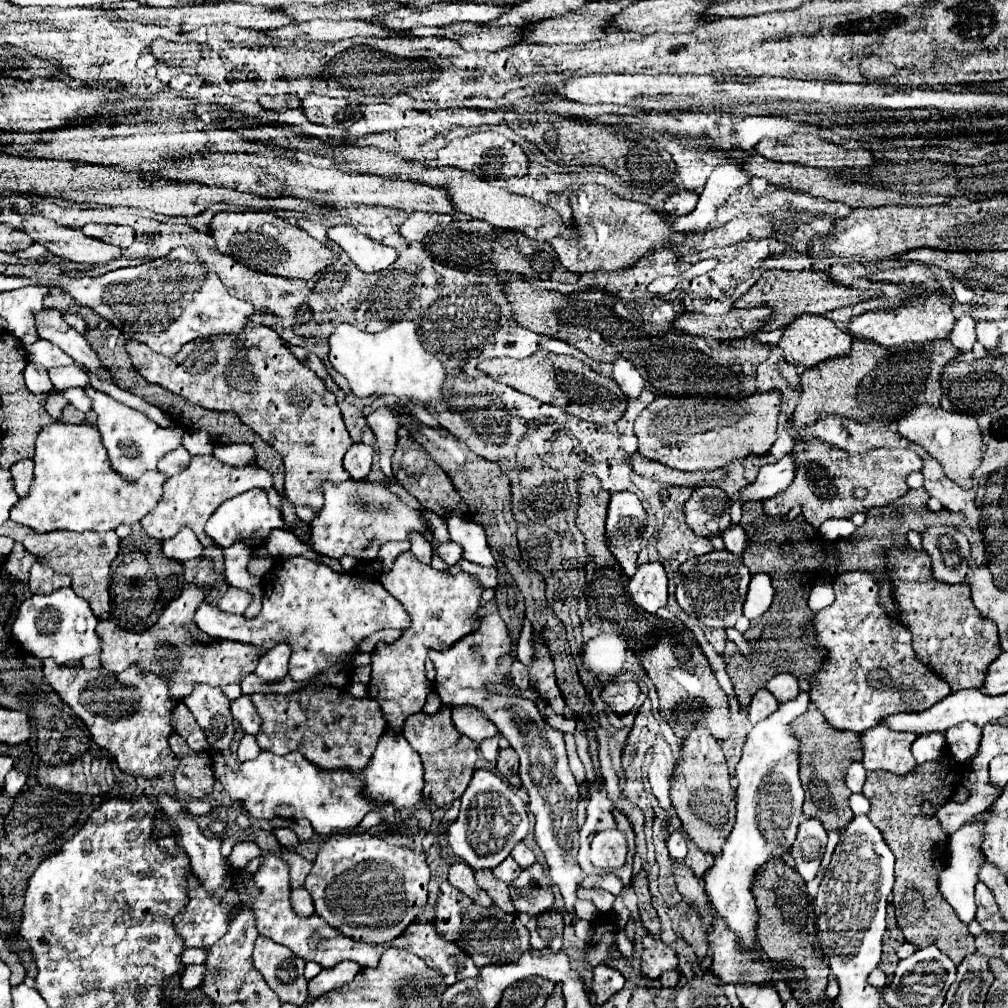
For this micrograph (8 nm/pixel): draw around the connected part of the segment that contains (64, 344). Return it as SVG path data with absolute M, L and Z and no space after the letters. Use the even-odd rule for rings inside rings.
M42 307L40 311L34 313L34 319L36 319L36 331L38 331L40 339L46 339L46 341L58 345L80 367L88 369L98 379L112 383L112 375L100 365L100 361L96 359L96 353L90 349L90 345L84 339L84 335L76 333L76 329L72 329L62 319L62 313L58 309L46 309L46 307Z

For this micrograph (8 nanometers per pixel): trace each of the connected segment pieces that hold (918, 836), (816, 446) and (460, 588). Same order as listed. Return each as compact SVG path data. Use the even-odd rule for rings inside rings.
M946 751L946 755L936 765L924 763L906 775L894 775L890 771L868 771L864 785L864 795L872 803L868 819L880 829L886 845L896 855L894 907L898 927L902 929L908 943L916 947L936 945L956 965L968 953L976 951L974 935L970 935L968 927L956 917L956 911L938 891L938 873L946 865L946 835L934 815L922 815L920 805L928 801L934 807L942 807L952 797L964 773L966 767L958 761L952 761L952 755Z
M796 437L792 459L796 461L796 477L792 485L780 491L776 497L764 499L764 513L770 517L780 517L786 515L792 507L800 505L806 521L814 529L818 529L826 519L850 517L856 511L866 513L870 507L892 503L908 491L906 477L912 471L922 469L922 459L910 449L874 449L868 453L852 455L820 441L818 437ZM858 487L868 489L868 495L864 499L854 497L854 489Z
M412 551L402 553L394 561L392 571L380 575L380 583L406 609L410 615L410 627L394 645L378 643L372 651L372 679L368 683L368 695L380 703L388 725L400 733L406 717L422 711L426 695L432 689L424 671L428 651L446 651L472 631L484 589L464 571L460 575L448 575L446 571L420 563Z

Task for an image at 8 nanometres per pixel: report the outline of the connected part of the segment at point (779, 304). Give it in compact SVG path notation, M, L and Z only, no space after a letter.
M772 269L764 271L760 279L734 303L736 309L752 309L752 307L768 307L772 309L770 319L762 327L762 331L774 331L782 329L794 317L802 313L812 313L812 315L826 315L832 309L844 307L844 305L854 305L858 301L868 299L868 293L854 291L850 287L834 283L826 273L816 273L816 271L782 271L782 269Z

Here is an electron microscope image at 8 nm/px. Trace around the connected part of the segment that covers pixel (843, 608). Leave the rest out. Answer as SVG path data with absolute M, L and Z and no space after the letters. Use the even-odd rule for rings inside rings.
M848 571L834 579L832 583L836 601L818 611L812 613L812 623L806 627L806 633L816 633L818 645L826 651L824 663L820 671L810 679L810 699L818 707L818 711L830 721L832 727L840 731L856 731L864 733L874 723L886 719L894 713L916 713L932 707L934 703L942 701L942 697L948 697L950 685L928 671L918 659L912 649L912 635L910 631L900 623L890 619L884 609L878 605L878 585L874 581L872 573L866 571Z

